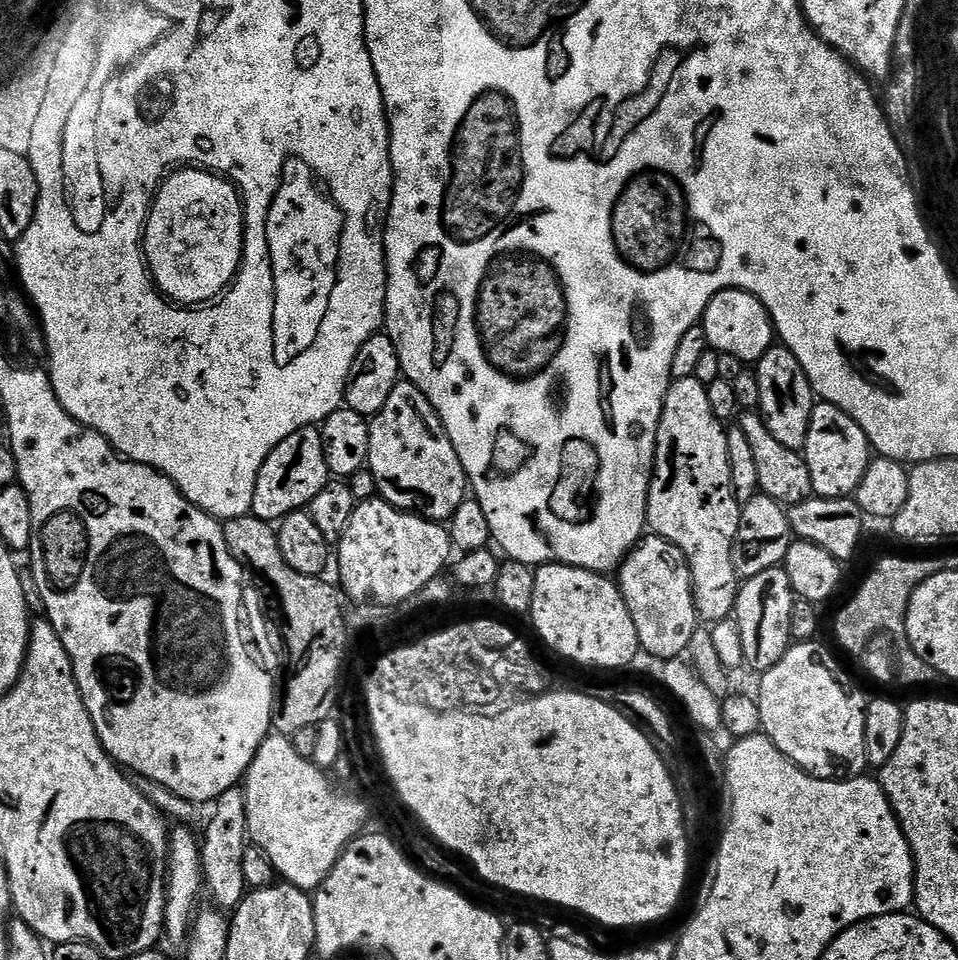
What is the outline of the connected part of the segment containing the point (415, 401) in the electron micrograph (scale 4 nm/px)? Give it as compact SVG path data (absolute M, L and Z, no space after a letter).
M401 382L390 390L390 398L386 398L386 406L378 415L370 420L370 454L367 468L374 474L376 491L379 499L390 502L390 506L401 508L403 512L415 512L427 520L447 522L452 519L454 510L462 506L469 495L468 475L462 470L462 462L458 462L458 454L426 394L418 390L418 386Z

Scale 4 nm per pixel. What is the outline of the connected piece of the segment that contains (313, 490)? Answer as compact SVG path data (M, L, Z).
M319 427L294 430L294 434L290 434L286 442L278 442L266 462L262 462L262 470L254 486L251 515L269 522L279 522L292 512L307 509L314 494L318 494L318 490L322 490L322 486L326 486L329 479Z

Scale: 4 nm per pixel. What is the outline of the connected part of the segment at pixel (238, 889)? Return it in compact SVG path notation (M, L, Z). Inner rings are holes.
M234 787L223 792L214 804L214 814L200 840L200 865L204 871L204 888L213 905L220 910L235 910L249 891L242 875L242 854L250 846L244 791Z

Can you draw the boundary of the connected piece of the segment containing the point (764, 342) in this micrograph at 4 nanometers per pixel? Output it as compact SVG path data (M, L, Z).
M737 288L722 290L712 299L704 311L702 327L711 351L734 354L734 358L738 358L745 366L755 365L762 354L774 346L774 329L766 306L762 306L754 294Z

